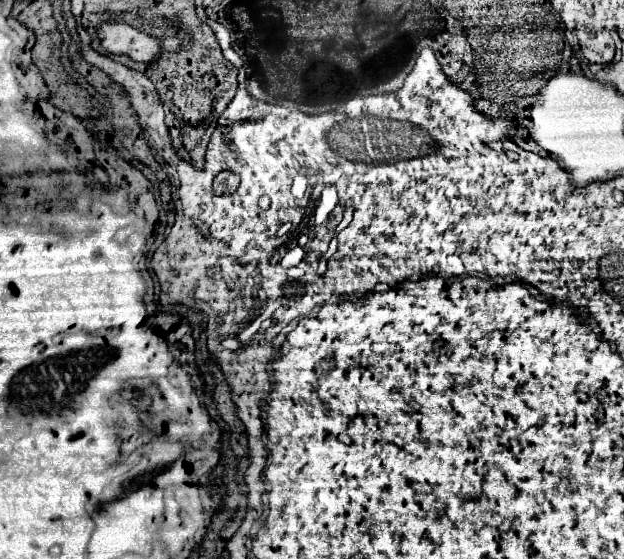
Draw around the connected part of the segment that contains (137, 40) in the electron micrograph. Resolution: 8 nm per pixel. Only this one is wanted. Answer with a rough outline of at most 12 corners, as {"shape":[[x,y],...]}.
{"shape":[[102,24],[108,54],[152,62],[160,54],[154,38],[126,24]]}

